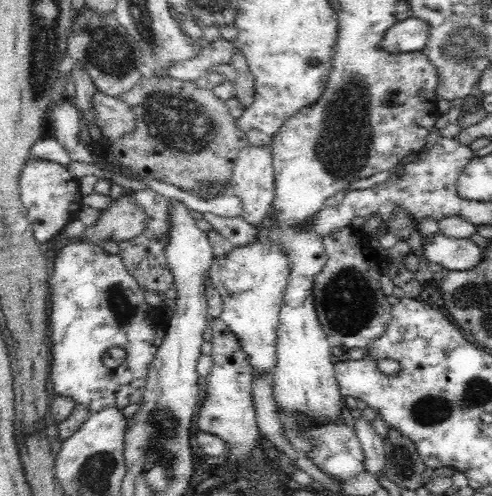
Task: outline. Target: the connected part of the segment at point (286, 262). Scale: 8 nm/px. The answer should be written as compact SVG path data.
M264 233L254 244L234 246L230 254L216 257L211 265L209 286L216 294L220 294L223 300L223 309L219 317L236 335L237 340L240 340L242 352L248 356L247 361L253 370L253 380L258 380L262 372L270 372L270 377L272 377L274 366L276 366L276 328L279 324L279 312L290 274L292 274L290 256L284 254L279 246L268 242Z

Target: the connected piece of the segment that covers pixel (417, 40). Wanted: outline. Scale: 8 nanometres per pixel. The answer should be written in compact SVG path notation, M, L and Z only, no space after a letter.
M416 17L401 20L386 30L380 47L388 53L417 54L428 42L430 25Z

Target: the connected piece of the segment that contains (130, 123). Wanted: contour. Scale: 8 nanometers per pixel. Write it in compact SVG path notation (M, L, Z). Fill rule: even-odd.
M96 90L92 106L96 125L106 139L120 140L132 132L136 124L133 112L120 97Z

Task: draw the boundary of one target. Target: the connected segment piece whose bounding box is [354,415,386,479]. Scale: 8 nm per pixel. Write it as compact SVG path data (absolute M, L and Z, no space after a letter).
M362 415L355 419L354 428L364 451L365 471L373 474L377 479L382 478L382 472L386 466L383 438L375 433L373 425L366 421Z

